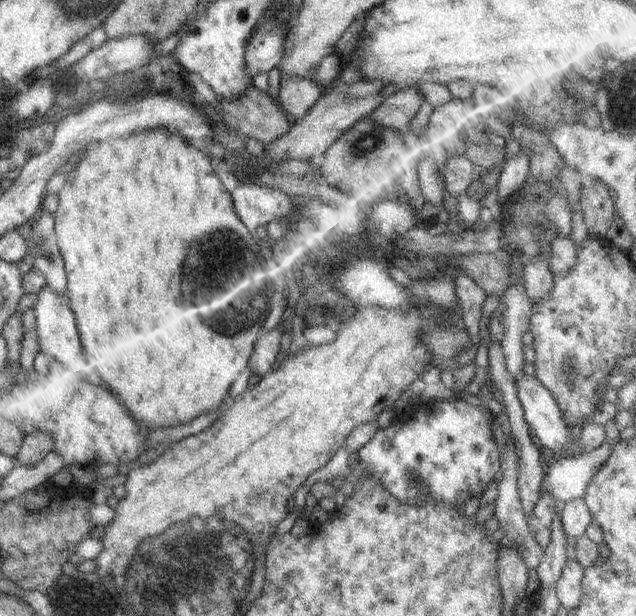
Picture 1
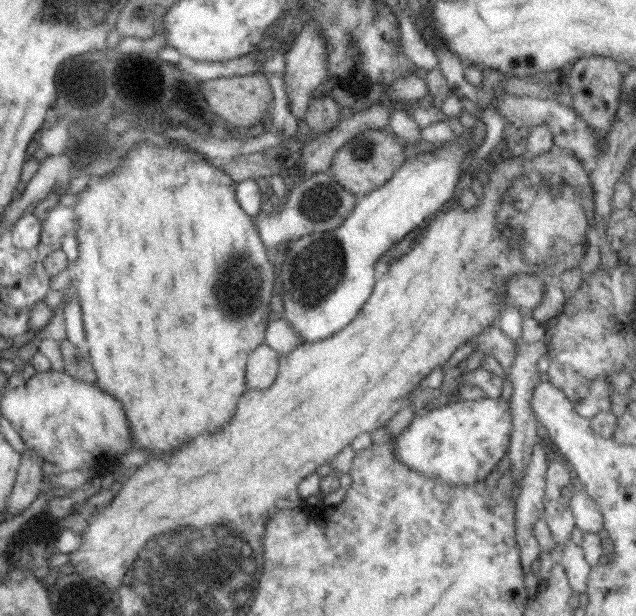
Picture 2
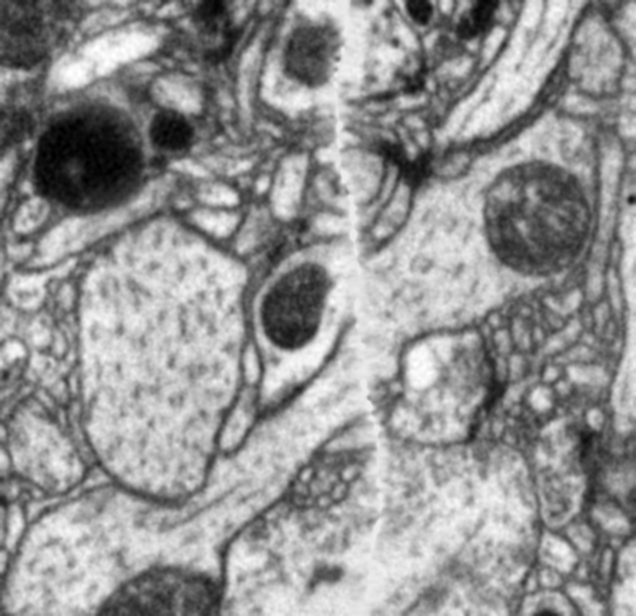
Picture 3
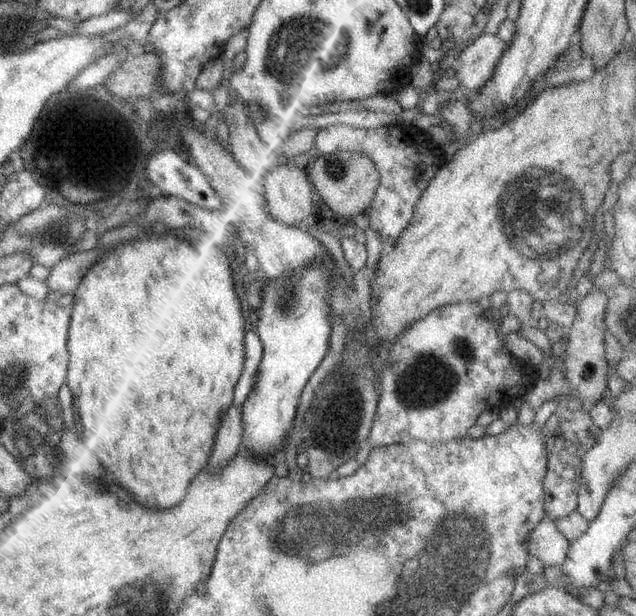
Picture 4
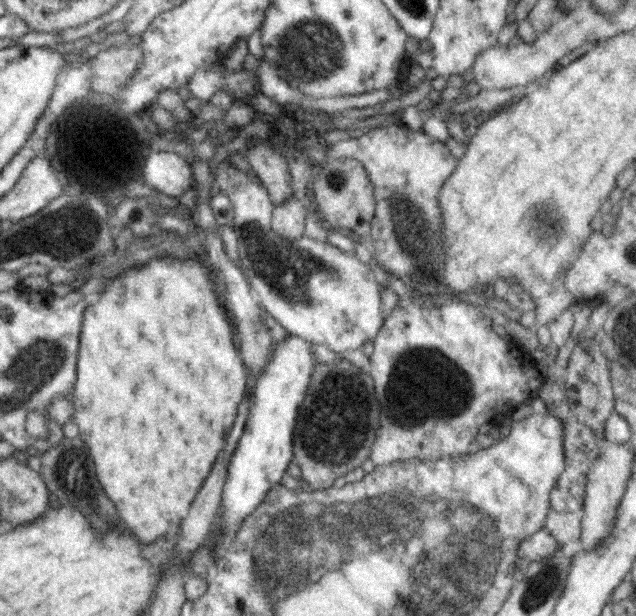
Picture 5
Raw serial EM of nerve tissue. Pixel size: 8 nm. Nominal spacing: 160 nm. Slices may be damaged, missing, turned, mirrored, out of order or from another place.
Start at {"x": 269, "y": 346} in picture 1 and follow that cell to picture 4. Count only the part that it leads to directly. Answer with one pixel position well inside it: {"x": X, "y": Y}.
{"x": 228, "y": 439}

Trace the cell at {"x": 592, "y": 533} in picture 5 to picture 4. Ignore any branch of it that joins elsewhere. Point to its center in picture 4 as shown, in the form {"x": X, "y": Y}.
{"x": 618, "y": 446}

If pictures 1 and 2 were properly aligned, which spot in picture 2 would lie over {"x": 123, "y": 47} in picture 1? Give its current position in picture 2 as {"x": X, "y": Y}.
{"x": 135, "y": 41}

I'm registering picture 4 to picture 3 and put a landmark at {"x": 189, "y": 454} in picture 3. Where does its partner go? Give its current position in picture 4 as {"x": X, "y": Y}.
{"x": 188, "y": 437}

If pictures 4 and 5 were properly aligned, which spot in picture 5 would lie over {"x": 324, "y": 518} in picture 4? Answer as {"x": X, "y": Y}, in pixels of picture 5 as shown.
{"x": 325, "y": 528}

